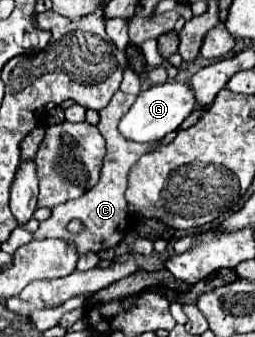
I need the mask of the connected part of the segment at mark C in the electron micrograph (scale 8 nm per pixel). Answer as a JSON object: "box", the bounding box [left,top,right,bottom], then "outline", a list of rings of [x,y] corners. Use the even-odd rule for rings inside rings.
{"box":[34,92,158,254],"outline":[[[116,92],[110,100],[110,104],[106,108],[100,110],[100,122],[98,122],[98,130],[106,140],[106,156],[104,156],[104,166],[102,166],[102,174],[98,184],[88,190],[84,196],[76,198],[76,200],[66,200],[64,204],[58,204],[56,208],[52,208],[52,216],[44,222],[40,222],[40,228],[34,232],[34,238],[44,240],[44,238],[62,238],[62,240],[72,240],[78,254],[90,254],[90,252],[102,252],[108,248],[116,248],[122,238],[128,232],[128,202],[124,198],[126,192],[126,176],[132,168],[132,164],[146,152],[154,150],[158,146],[156,144],[138,144],[134,146],[130,140],[124,140],[124,136],[120,136],[120,132],[116,130],[116,124],[120,120],[120,116],[124,112],[128,112],[128,108],[134,104],[136,96],[132,94],[124,94],[124,92]],[[70,220],[82,220],[86,224],[84,232],[76,234],[68,234],[66,224]]]}

